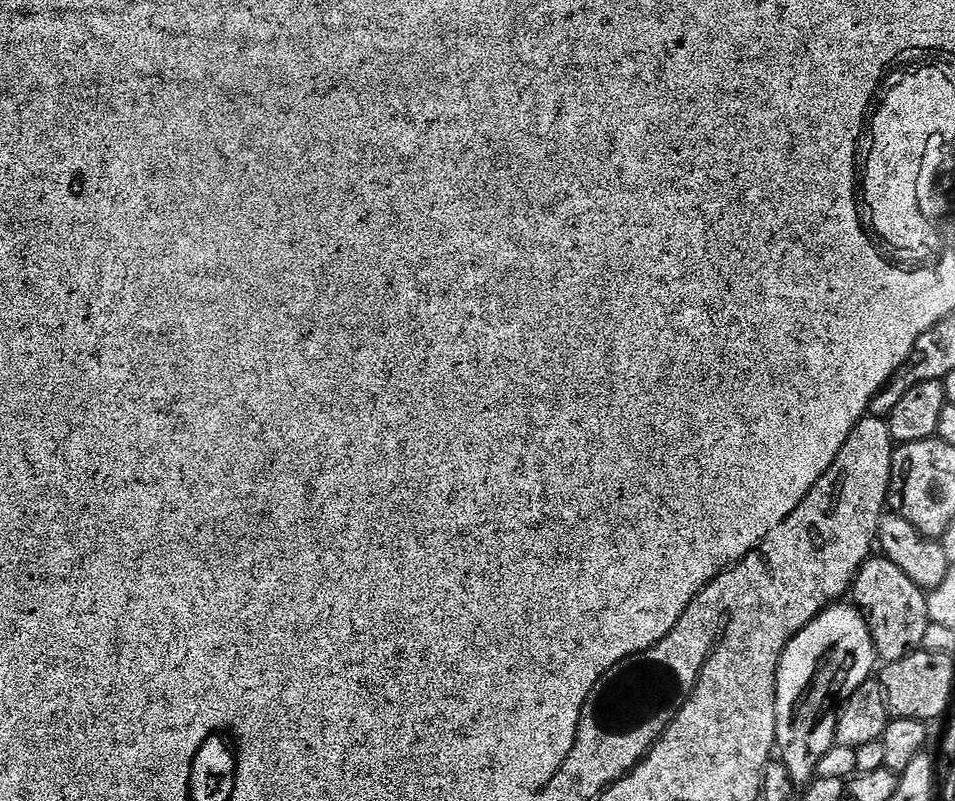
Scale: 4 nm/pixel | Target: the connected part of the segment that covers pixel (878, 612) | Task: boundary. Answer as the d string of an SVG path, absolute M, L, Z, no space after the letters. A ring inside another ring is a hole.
M886 558L876 559L865 560L860 571L856 573L851 599L868 623L877 657L884 664L893 664L910 653L923 649L923 639L930 623L928 597L925 589L910 582L910 578L906 578L906 574L902 574L902 570L894 566L894 562Z

